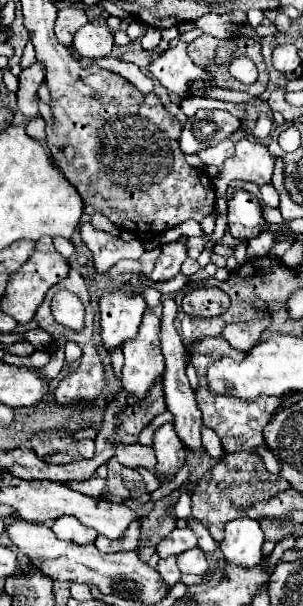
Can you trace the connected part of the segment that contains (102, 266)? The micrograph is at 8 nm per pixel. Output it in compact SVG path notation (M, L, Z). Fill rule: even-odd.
M91 222L81 224L79 234L81 240L87 244L87 248L93 252L93 262L99 274L105 274L121 258L139 260L145 252L139 238L133 238L131 242L123 242L121 238L113 238L109 232L95 228Z

